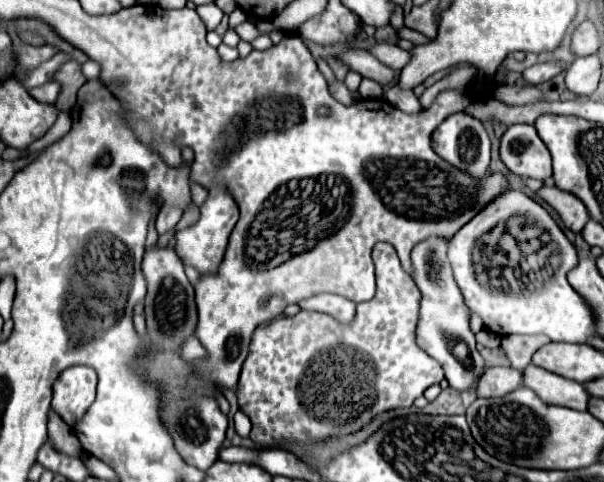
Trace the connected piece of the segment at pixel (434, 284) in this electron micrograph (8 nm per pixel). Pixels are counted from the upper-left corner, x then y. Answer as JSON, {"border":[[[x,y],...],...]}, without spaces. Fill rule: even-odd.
{"border":[[[433,236],[431,240],[423,240],[423,242],[415,244],[415,248],[411,250],[411,264],[413,264],[411,278],[415,280],[415,284],[423,296],[415,334],[417,334],[419,348],[423,348],[429,356],[433,356],[443,366],[449,386],[463,392],[469,386],[473,386],[475,380],[483,374],[485,364],[483,364],[481,354],[475,348],[475,334],[469,328],[469,308],[467,308],[463,294],[453,278],[451,264],[447,258],[447,246],[449,246],[449,240],[439,240],[439,236]],[[461,340],[469,348],[469,358],[471,358],[469,364],[459,362],[453,356],[453,346]]]}

